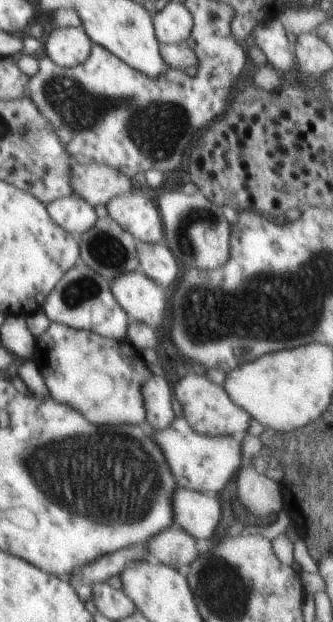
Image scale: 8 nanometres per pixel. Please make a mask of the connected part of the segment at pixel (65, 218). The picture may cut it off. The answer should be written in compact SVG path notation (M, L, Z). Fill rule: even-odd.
M76 193L49 202L46 208L50 218L60 228L64 228L66 232L77 237L88 232L98 220L96 210L88 204L87 200L82 200Z

